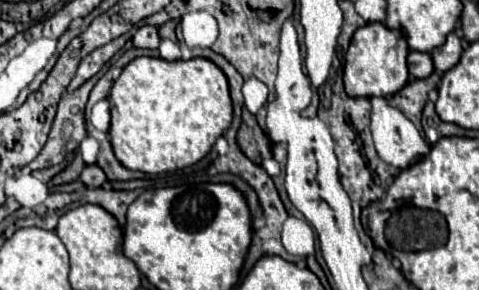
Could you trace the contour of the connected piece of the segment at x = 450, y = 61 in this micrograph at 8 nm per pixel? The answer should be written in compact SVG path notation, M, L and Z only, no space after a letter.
M449 33L447 35L447 41L433 49L431 51L431 57L433 57L433 63L435 63L435 69L445 73L447 69L455 67L459 63L459 57L463 53L463 47L461 47L461 39L455 35L455 33Z

